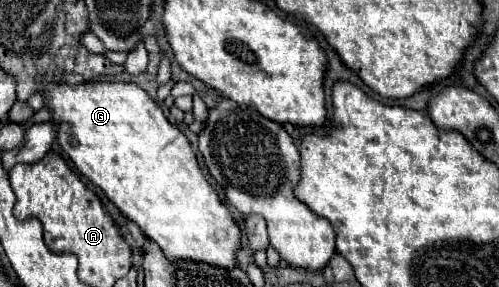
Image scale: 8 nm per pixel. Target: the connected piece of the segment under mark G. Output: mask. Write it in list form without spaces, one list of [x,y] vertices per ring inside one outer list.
[[[87,82],[87,84],[75,84],[75,86],[51,86],[51,90],[43,90],[43,92],[47,94],[47,106],[53,110],[53,120],[59,124],[57,140],[59,140],[61,148],[67,152],[67,156],[73,160],[77,170],[83,176],[87,176],[93,184],[97,184],[107,194],[107,198],[129,220],[133,220],[147,234],[147,238],[151,238],[167,254],[169,260],[173,260],[173,262],[193,260],[193,262],[201,262],[201,264],[209,264],[209,266],[225,268],[225,270],[231,270],[237,266],[237,252],[241,250],[241,226],[237,224],[237,220],[233,218],[229,208],[221,202],[221,198],[219,198],[217,190],[211,186],[211,182],[205,178],[205,174],[197,162],[197,154],[191,148],[189,138],[165,118],[161,106],[149,94],[145,94],[143,88],[139,88],[137,84],[131,84],[131,82]]]

